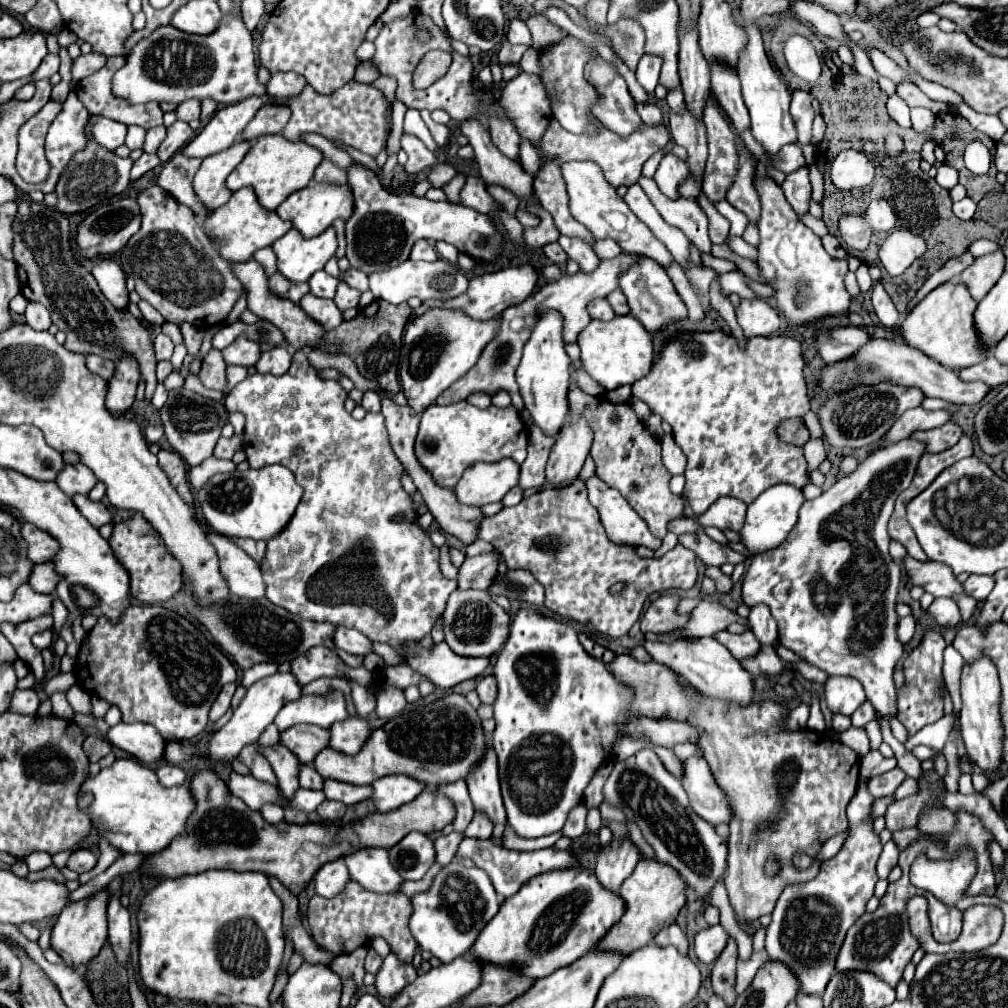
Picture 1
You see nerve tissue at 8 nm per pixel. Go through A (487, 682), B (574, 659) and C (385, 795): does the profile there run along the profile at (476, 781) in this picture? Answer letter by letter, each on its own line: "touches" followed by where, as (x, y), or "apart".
A: apart
B: touches (499, 783)
C: apart

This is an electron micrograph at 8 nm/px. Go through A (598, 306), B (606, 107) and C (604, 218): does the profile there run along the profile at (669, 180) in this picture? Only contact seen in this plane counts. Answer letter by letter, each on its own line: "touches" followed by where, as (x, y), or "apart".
A: apart
B: apart
C: apart

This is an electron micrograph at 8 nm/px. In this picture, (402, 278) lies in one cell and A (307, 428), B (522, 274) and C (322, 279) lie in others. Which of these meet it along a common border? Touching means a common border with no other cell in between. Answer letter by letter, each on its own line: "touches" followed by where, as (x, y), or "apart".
A: apart
B: touches (461, 294)
C: apart

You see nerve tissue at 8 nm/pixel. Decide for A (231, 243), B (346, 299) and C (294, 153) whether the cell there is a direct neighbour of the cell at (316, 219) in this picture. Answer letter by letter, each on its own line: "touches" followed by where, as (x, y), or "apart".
A: touches (283, 218)
B: apart
C: touches (292, 193)

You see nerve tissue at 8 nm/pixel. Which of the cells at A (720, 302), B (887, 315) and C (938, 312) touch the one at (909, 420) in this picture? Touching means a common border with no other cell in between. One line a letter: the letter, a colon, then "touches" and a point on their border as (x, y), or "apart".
A: apart
B: apart
C: apart

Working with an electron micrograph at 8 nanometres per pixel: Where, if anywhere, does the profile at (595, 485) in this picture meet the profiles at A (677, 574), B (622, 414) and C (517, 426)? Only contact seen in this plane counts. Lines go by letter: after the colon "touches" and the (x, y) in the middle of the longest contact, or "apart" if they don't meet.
A: touches (601, 521)
B: touches (629, 505)
C: apart

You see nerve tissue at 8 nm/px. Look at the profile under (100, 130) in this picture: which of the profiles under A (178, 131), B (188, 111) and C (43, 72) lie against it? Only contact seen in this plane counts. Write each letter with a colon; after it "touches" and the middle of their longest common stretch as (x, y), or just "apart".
A: apart
B: apart
C: apart

